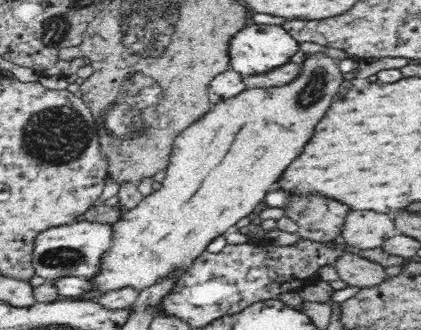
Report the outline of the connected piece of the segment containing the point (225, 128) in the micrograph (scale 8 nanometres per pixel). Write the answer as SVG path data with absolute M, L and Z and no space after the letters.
M322 52L307 54L306 59L301 65L303 65L303 74L299 74L299 77L297 77L293 83L289 83L289 85L285 85L285 87L269 87L269 89L247 88L243 93L239 93L239 95L215 105L213 109L209 110L209 113L205 114L205 117L198 118L193 125L186 126L184 130L179 132L177 139L174 140L172 152L168 164L165 167L165 176L163 177L161 188L145 196L137 207L128 210L117 222L113 223L115 235L113 235L112 248L109 249L107 255L104 256L104 269L99 276L90 280L94 281L96 290L101 292L101 294L105 294L113 291L113 289L125 287L125 285L135 286L142 290L145 287L149 287L149 285L153 285L159 277L169 277L169 275L175 273L177 269L184 269L184 271L189 269L191 262L197 256L201 255L201 252L206 249L215 237L225 233L227 230L232 230L240 219L247 217L259 203L264 202L267 191L271 191L271 187L283 177L285 169L293 163L293 159L297 159L297 157L303 153L303 149L305 149L305 145L309 143L309 139L313 139L317 123L319 123L319 121L325 117L325 113L329 111L329 107L331 107L331 103L333 103L333 97L337 95L337 91L339 91L340 88L339 85L344 81L339 64L335 63L333 58L330 58Z

